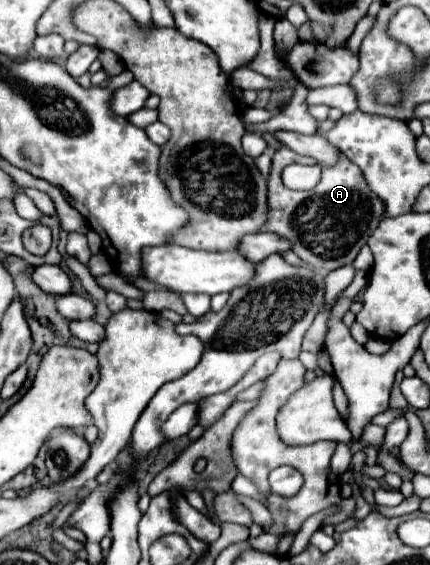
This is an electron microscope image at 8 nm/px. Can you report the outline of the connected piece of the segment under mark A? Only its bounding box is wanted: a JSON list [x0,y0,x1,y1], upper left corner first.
[266,146,384,272]

